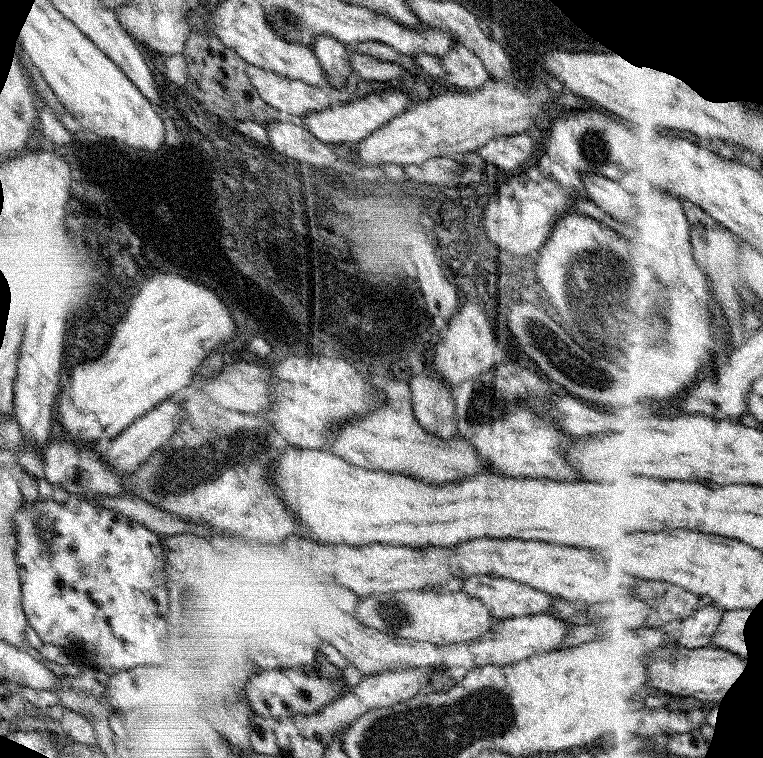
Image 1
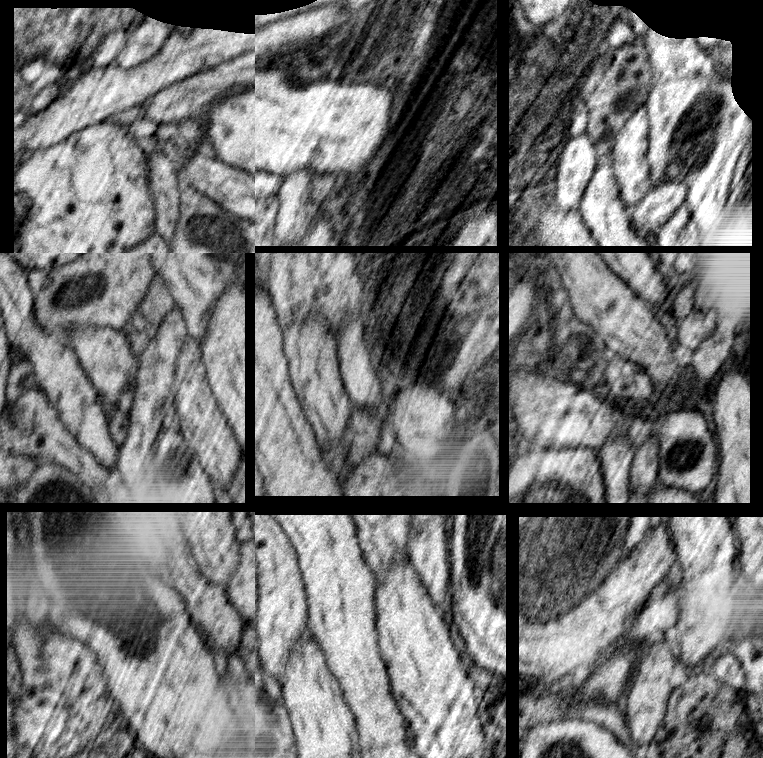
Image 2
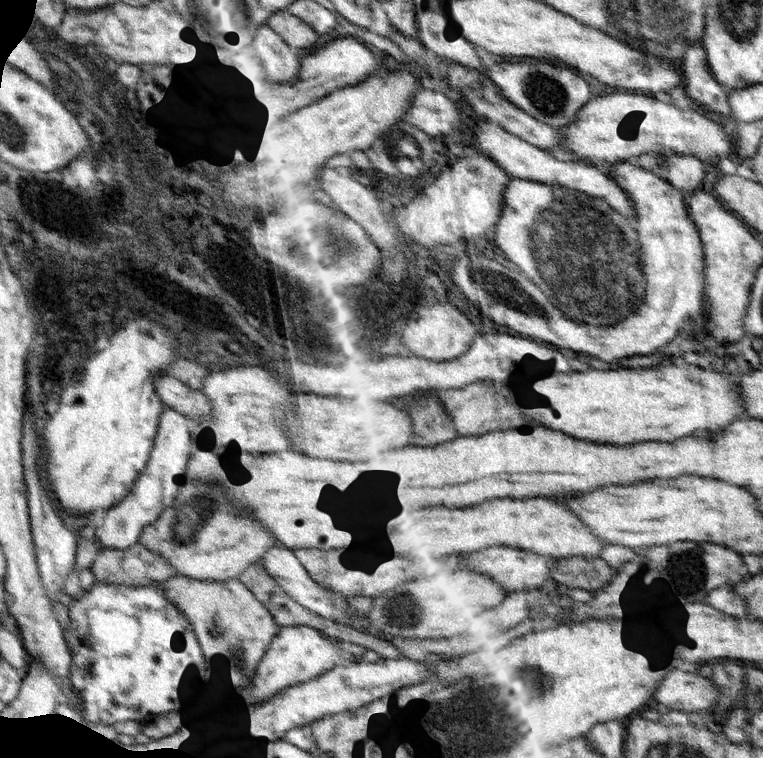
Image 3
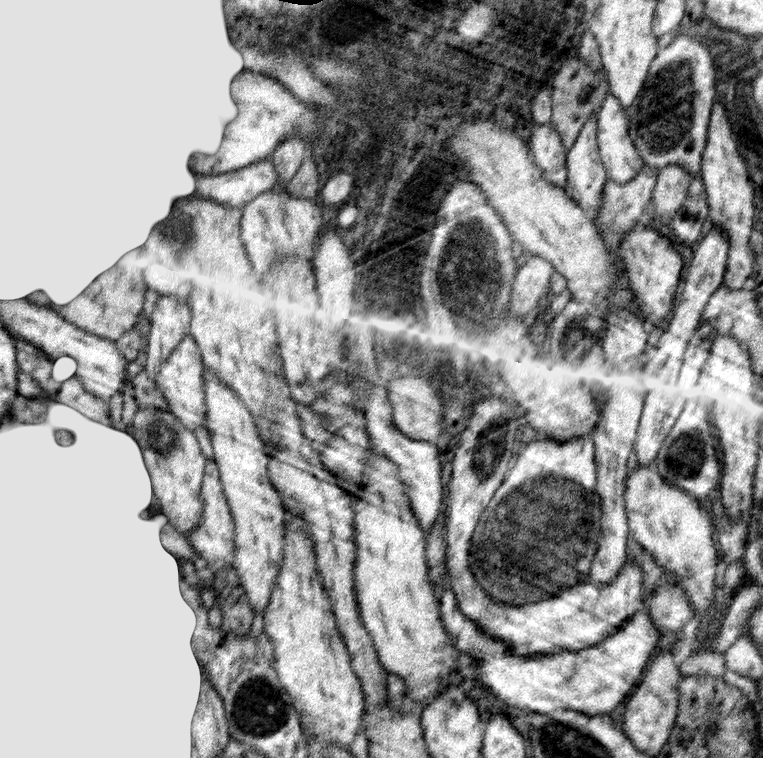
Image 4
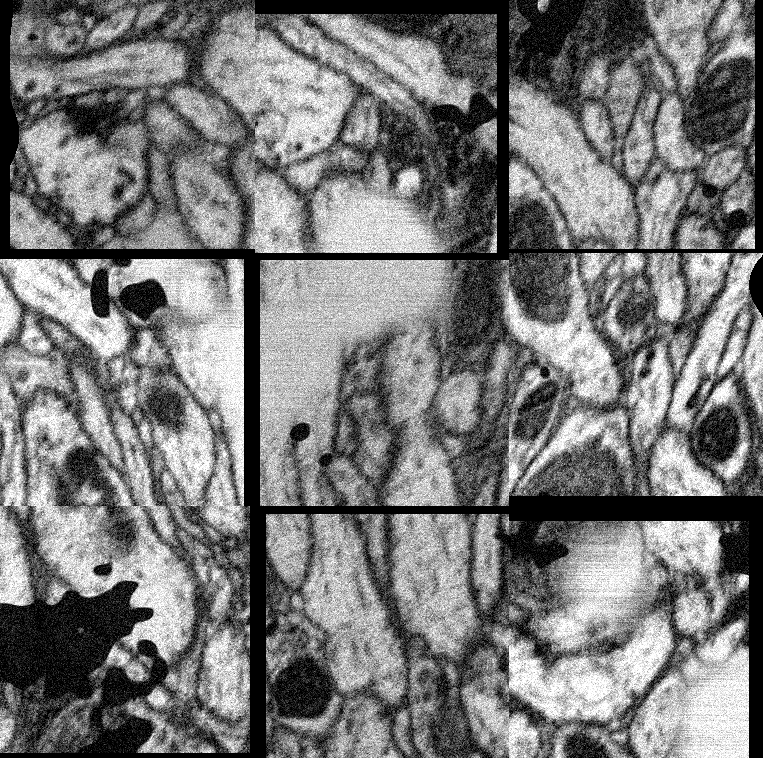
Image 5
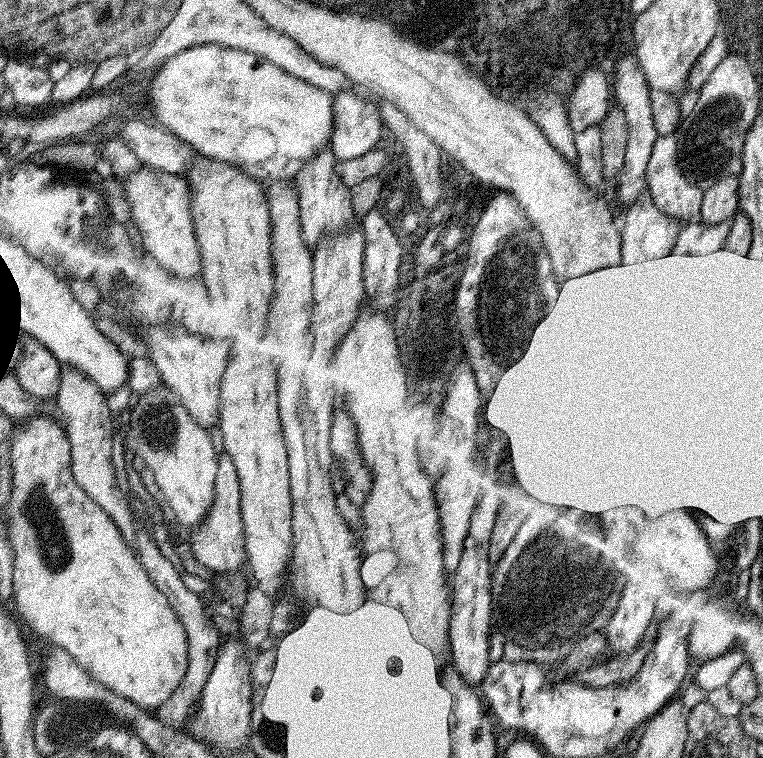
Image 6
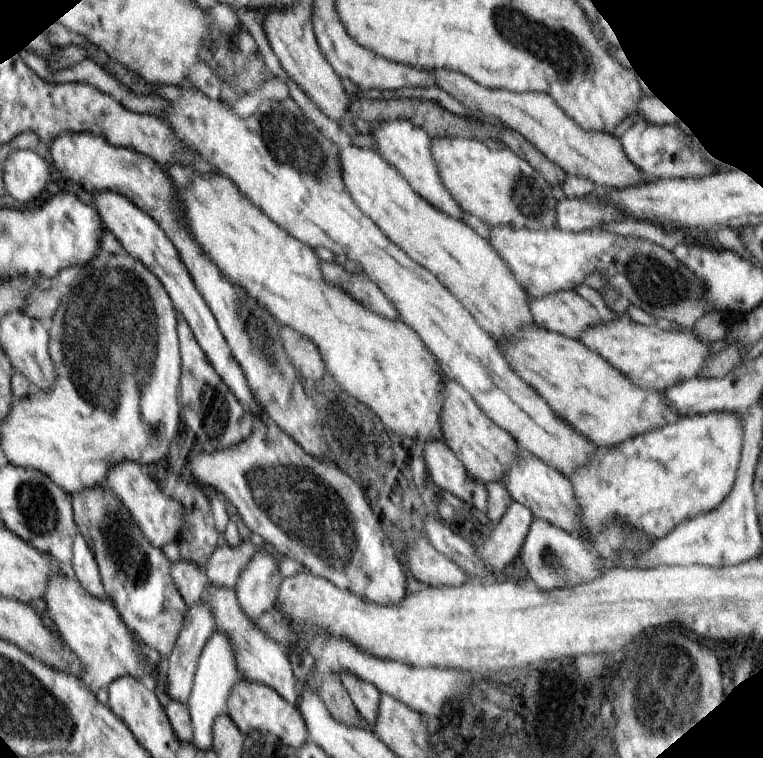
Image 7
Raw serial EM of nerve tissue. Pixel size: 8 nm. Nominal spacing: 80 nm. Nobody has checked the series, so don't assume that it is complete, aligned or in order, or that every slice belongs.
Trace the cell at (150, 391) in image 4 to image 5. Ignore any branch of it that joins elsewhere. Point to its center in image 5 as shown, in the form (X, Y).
(147, 351)

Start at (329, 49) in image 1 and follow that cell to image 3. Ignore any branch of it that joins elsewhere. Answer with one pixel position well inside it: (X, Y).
(283, 66)

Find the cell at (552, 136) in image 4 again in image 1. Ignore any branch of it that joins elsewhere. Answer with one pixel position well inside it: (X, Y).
(288, 136)

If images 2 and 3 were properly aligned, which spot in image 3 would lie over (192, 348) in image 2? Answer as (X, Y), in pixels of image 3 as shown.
(309, 554)

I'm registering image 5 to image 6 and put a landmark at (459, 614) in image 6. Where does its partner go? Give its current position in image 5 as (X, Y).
(476, 567)

